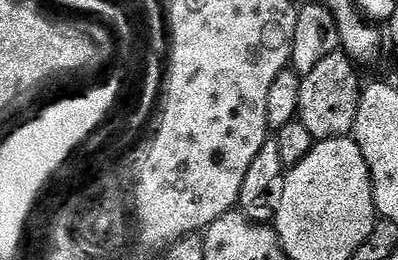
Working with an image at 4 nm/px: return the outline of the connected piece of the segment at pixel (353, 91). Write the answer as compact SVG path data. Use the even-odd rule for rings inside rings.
M337 51L326 55L314 71L303 74L302 95L298 99L298 120L310 130L316 141L325 141L335 137L347 137L356 128L358 119L358 103L362 92L362 80L357 62L347 53Z

